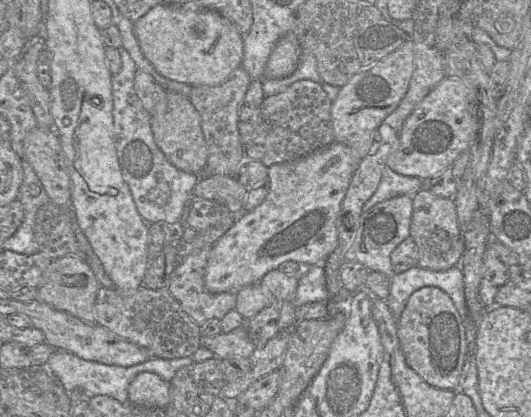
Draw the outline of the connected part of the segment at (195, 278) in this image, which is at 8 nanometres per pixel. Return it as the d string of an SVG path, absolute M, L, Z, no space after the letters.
M205 247L197 253L192 253L183 258L176 265L169 282L171 295L199 327L209 319L222 320L230 310L236 310L236 294L234 292L211 293L205 287L205 273L211 251L212 247Z

